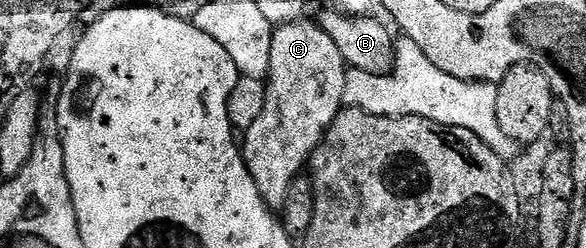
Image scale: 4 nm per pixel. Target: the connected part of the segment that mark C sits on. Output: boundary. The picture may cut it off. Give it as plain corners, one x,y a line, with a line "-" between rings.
304,17
295,23
280,23
272,30
269,69
265,80
265,109
261,109
261,117
249,125
245,145
241,148
245,165
253,177
253,185
257,185
257,193
261,193
265,205
276,213
282,212
289,185
293,185
298,175
304,174
311,156
318,152
319,142
323,140
327,127
345,106
343,94
349,70
347,62
341,57
337,45
333,45
329,33
325,33
318,22
311,20
310,23
309,19

